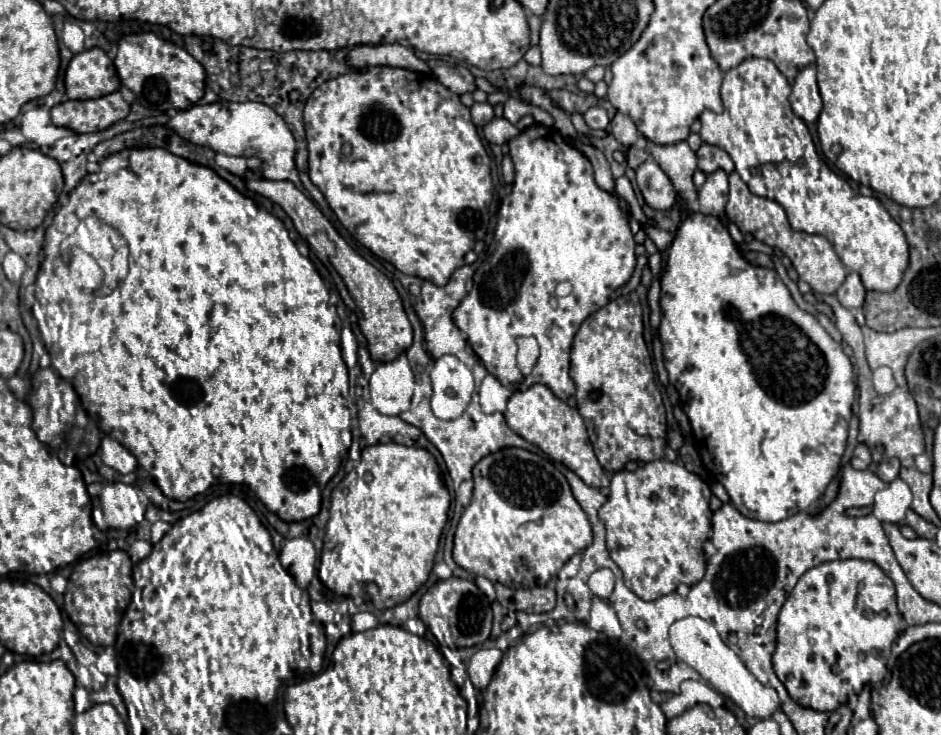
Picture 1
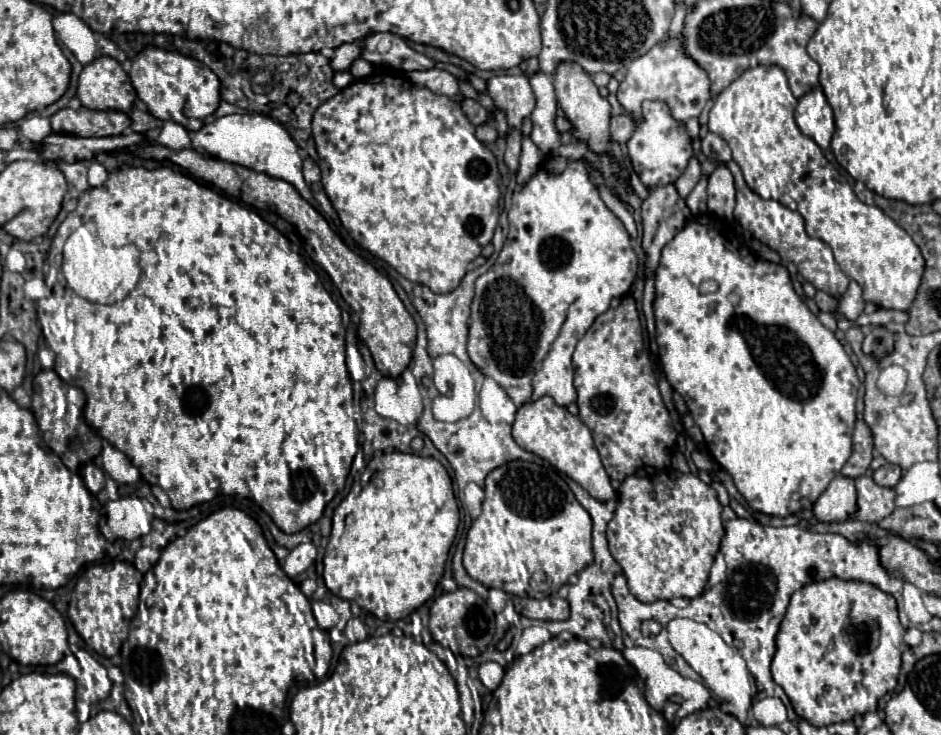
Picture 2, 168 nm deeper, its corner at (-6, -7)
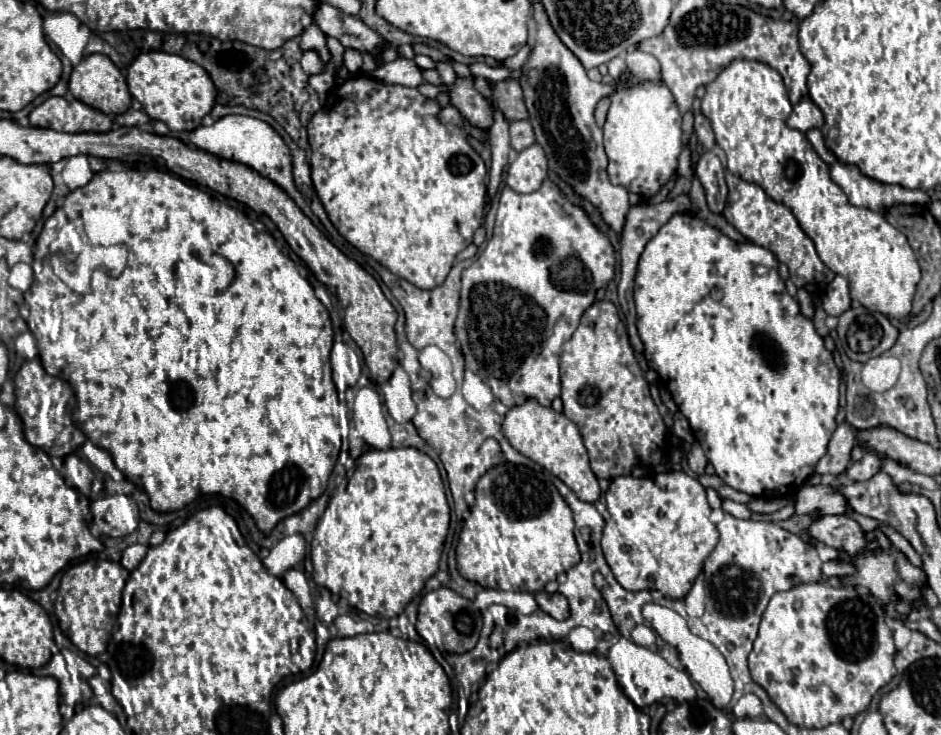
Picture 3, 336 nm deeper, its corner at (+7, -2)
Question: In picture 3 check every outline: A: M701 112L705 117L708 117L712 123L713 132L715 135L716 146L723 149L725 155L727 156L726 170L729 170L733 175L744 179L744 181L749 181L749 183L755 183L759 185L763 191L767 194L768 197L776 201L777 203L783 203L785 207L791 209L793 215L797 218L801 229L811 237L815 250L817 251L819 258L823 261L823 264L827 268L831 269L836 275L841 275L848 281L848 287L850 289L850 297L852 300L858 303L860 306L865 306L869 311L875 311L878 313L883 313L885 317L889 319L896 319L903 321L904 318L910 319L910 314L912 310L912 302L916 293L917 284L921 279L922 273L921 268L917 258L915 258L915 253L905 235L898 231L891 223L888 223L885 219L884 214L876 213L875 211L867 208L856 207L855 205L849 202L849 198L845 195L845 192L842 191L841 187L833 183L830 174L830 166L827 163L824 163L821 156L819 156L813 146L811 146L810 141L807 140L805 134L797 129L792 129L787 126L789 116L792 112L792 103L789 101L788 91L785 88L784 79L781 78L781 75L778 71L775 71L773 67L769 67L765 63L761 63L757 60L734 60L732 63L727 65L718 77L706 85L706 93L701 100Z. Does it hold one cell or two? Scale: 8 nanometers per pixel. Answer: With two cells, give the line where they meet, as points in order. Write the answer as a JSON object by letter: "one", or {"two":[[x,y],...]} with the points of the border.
{"A":"one"}

